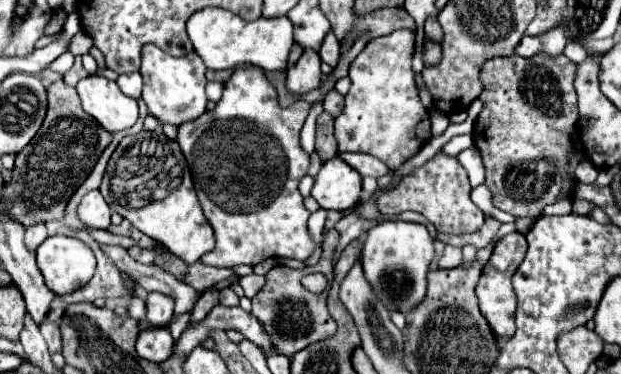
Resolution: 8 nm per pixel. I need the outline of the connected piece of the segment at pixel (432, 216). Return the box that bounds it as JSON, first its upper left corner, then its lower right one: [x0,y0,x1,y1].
[379,153,485,235]

